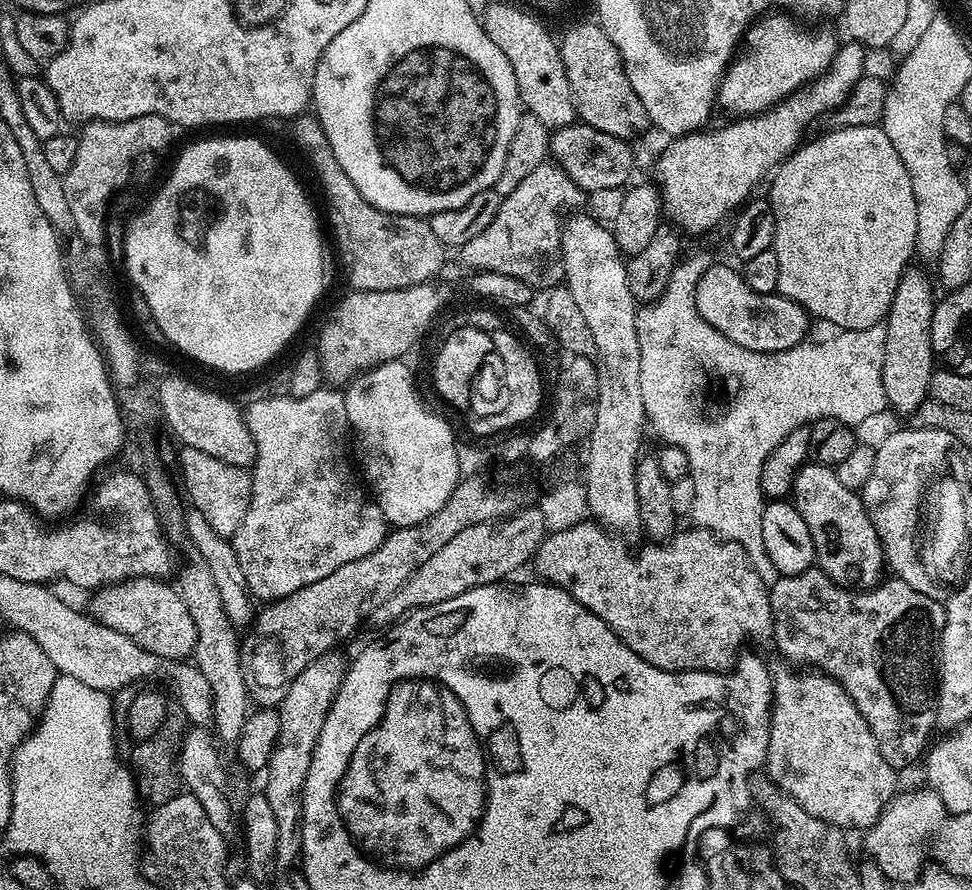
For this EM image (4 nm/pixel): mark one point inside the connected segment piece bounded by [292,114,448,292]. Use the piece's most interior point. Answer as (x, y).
(385, 252)

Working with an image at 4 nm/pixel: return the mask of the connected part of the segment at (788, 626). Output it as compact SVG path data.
M818 566L807 568L797 576L781 576L770 585L768 594L772 603L771 639L776 640L777 650L792 663L789 665L811 666L836 679L846 694L850 694L862 718L866 718L878 742L878 750L882 750L882 758L886 758L892 768L903 770L925 755L930 744L928 735L937 727L938 692L934 685L938 668L934 657L944 629L945 605L914 590L914 586L906 586L906 582L888 579L874 588L853 590L834 583Z

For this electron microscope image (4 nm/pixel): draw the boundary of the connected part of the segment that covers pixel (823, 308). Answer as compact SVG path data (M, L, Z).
M833 127L829 131L817 140L801 143L775 169L770 180L770 203L776 223L778 292L801 304L809 317L817 316L828 324L837 324L835 327L845 332L866 330L887 317L898 282L909 267L908 259L913 259L918 230L914 186L883 127Z

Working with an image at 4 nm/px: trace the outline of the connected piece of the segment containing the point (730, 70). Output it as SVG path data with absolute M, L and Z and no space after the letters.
M776 10L771 14L765 14L752 21L746 33L746 48L748 53L737 55L724 72L718 93L719 111L729 112L732 118L745 118L757 116L765 112L767 108L773 108L780 100L784 100L790 94L794 94L803 88L805 84L812 83L823 74L832 64L836 56L838 39L828 28L816 28L811 32L799 24L797 17L792 14L785 14Z

